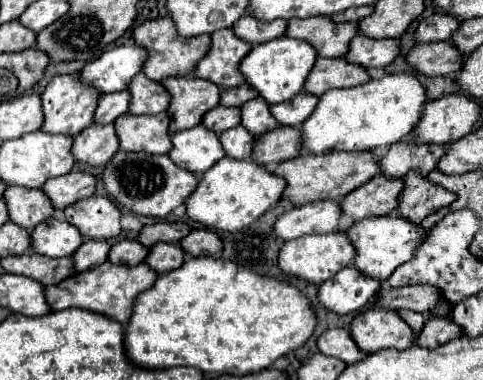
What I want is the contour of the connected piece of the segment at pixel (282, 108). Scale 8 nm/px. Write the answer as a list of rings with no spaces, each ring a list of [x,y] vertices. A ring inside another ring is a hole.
[[[300,92],[296,98],[292,98],[288,102],[270,106],[270,112],[272,112],[272,116],[276,118],[276,122],[280,126],[296,126],[298,128],[312,114],[316,104],[318,104],[316,96]],[[284,122],[300,122],[300,124],[284,124]]]

